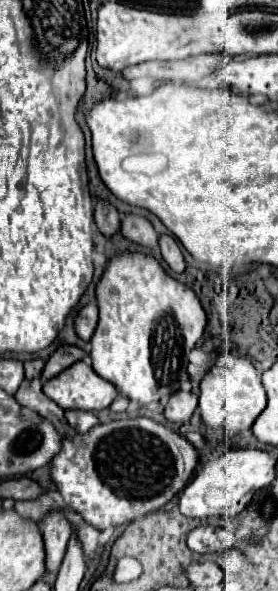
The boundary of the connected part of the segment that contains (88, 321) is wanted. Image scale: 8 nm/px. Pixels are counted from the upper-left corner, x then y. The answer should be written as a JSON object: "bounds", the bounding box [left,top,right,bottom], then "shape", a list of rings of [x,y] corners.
{"bounds":[74,302,98,342],"shape":[[[88,302],[88,304],[82,306],[80,312],[76,314],[76,318],[74,318],[74,330],[76,330],[76,334],[78,334],[84,342],[88,342],[88,340],[92,338],[92,332],[94,332],[94,328],[96,328],[96,322],[98,322],[98,308],[96,308],[94,302]]]}

